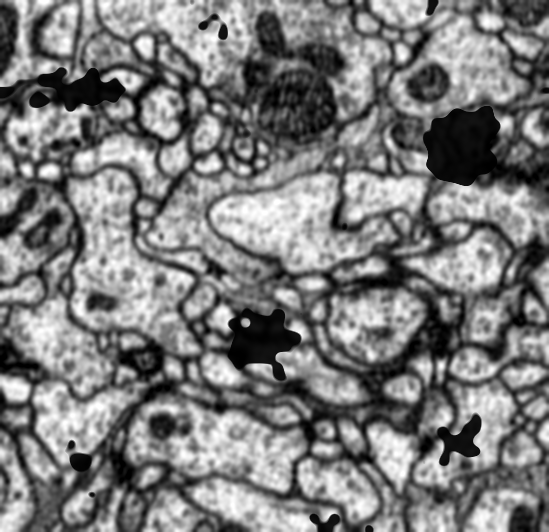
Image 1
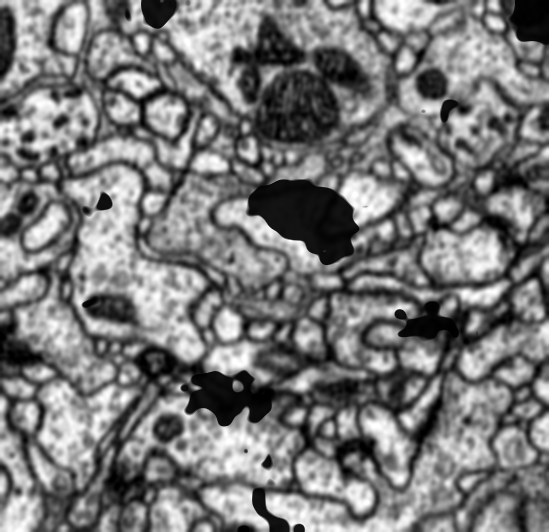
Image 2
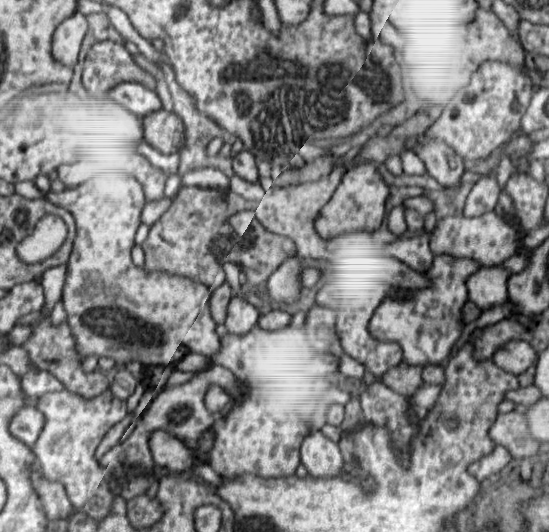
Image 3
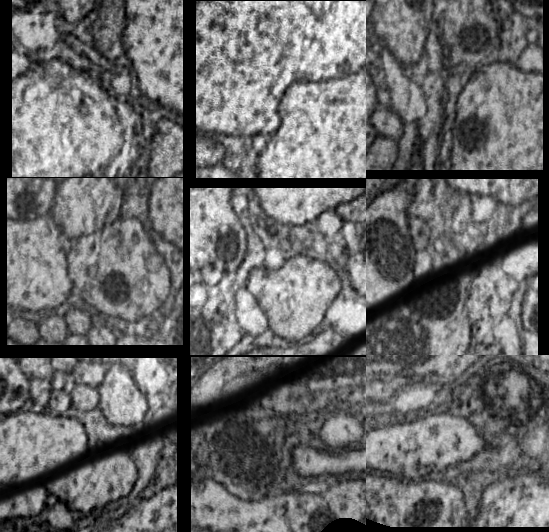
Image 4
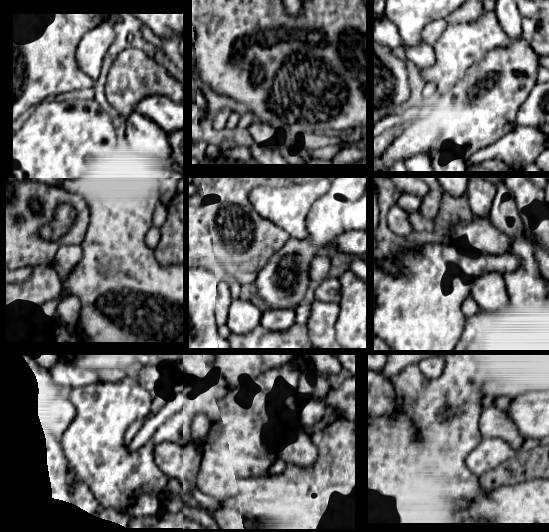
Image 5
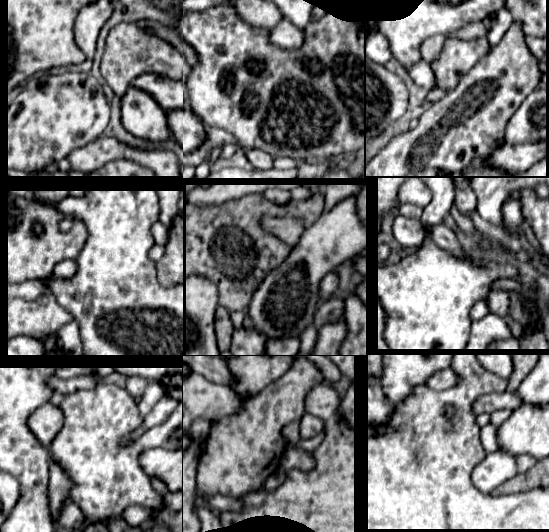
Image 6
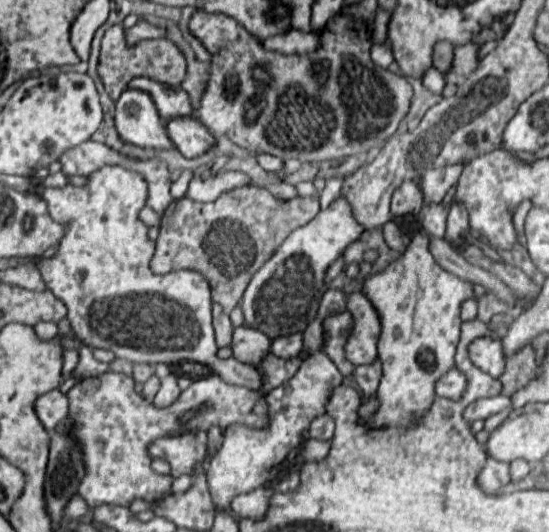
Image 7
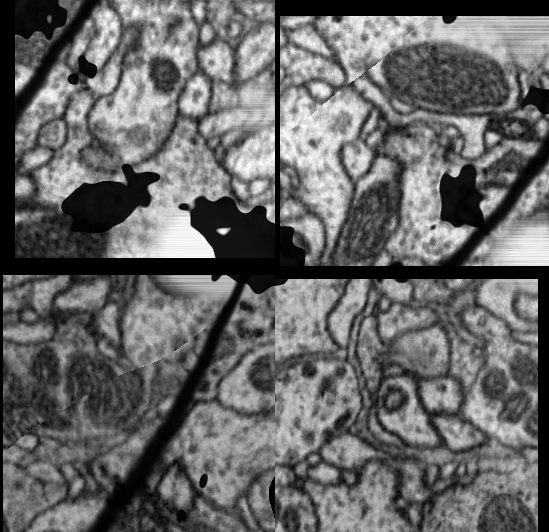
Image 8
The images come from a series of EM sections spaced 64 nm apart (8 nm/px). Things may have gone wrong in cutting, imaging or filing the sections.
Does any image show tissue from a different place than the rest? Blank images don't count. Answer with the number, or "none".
4

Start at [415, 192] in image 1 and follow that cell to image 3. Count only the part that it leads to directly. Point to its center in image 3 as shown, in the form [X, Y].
[360, 204]

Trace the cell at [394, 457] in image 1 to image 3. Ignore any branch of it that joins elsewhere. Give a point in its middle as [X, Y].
[383, 407]

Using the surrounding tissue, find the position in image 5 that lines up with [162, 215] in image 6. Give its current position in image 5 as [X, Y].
[161, 198]

